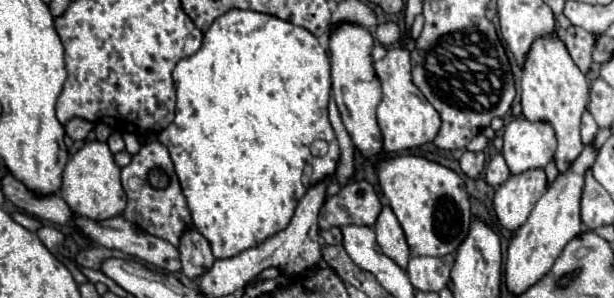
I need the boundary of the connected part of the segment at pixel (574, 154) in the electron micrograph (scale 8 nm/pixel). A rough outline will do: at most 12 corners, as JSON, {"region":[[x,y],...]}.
{"region":[[557,36],[523,66],[529,122],[553,126],[559,174],[583,152],[585,74]]}

